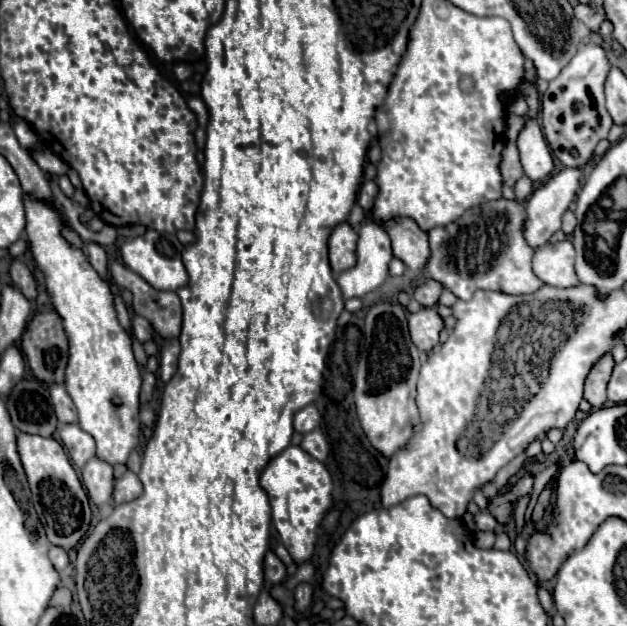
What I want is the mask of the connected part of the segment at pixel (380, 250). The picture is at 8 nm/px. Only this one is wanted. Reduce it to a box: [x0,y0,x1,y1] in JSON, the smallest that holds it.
[336,213,392,299]

